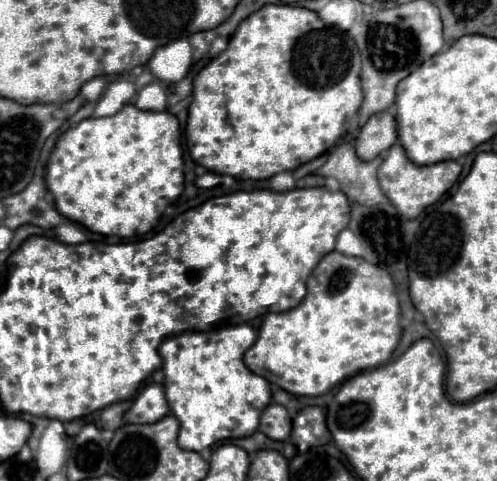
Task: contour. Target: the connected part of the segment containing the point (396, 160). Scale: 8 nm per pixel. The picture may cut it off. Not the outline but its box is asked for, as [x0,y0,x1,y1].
[378,144,462,218]

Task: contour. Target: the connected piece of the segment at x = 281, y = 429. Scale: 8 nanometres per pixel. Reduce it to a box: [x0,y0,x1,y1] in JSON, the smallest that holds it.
[260,404,292,440]

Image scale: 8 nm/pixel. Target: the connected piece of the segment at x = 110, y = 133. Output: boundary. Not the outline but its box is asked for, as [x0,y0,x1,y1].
[46,104,184,238]

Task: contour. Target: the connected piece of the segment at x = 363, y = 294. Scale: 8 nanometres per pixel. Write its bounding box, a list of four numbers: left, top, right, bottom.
[244,250,402,396]

